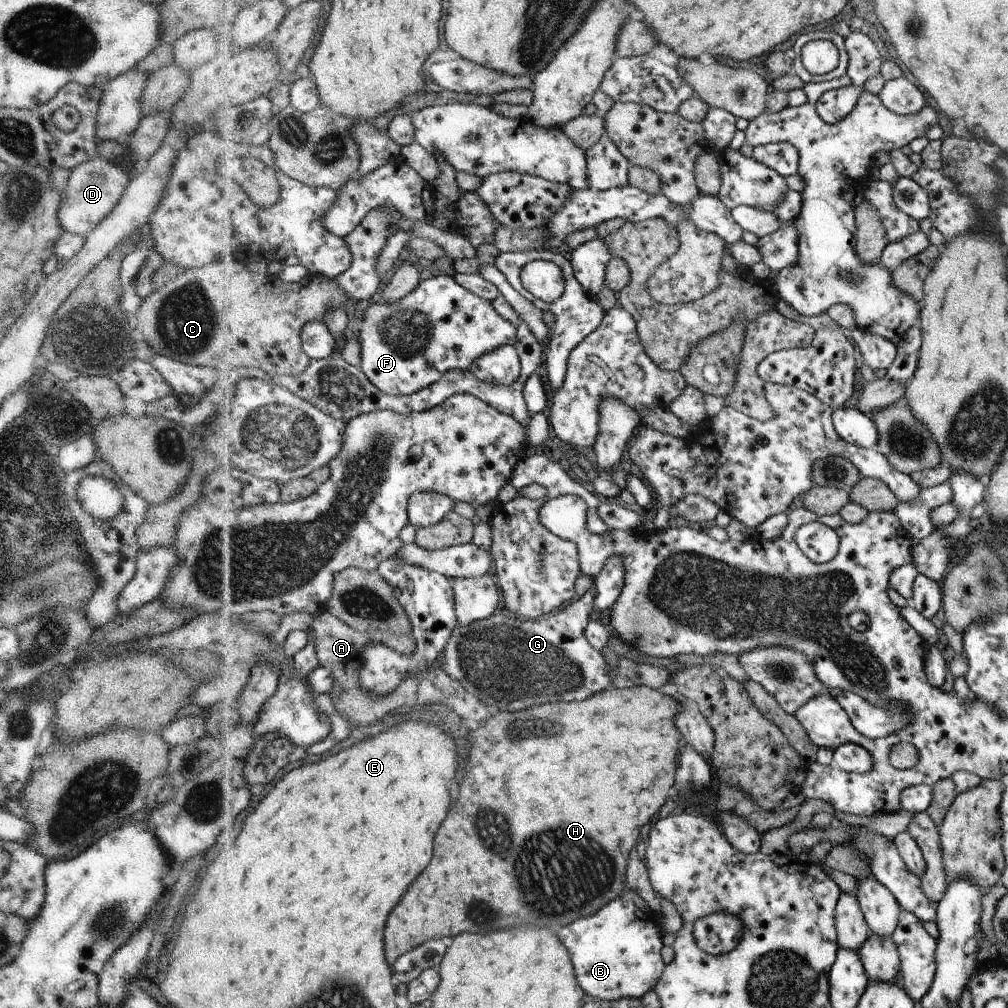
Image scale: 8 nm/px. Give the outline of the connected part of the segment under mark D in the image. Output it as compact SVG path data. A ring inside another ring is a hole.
M98 154L71 170L68 184L62 194L62 204L58 210L60 226L65 232L80 234L86 238L100 224L100 221L112 212L132 177L133 174L110 164L108 160L102 160Z

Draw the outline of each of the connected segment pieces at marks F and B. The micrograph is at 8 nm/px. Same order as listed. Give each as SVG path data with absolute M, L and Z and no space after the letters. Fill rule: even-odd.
M434 276L428 280L422 280L420 287L412 292L409 296L402 298L396 303L384 303L374 302L371 304L364 313L364 322L361 324L361 336L360 340L363 343L363 362L361 368L365 371L365 374L372 380L373 384L376 384L386 395L412 395L421 392L423 389L428 389L435 383L441 382L446 372L450 370L463 370L470 372L471 367L486 354L492 353L494 350L500 349L503 345L512 345L517 342L517 326L514 323L510 323L508 319L502 318L499 312L493 307L492 302L488 299L482 299L472 291L468 290L458 283L455 276Z
M620 896L608 902L597 913L580 918L578 922L574 922L574 926L564 926L562 938L566 938L564 944L571 955L577 982L586 996L604 1001L620 1001L627 997L640 999L646 992L655 990L666 971L666 958L662 958L662 950L666 950L663 935L667 931L666 926L660 925L654 912L635 906L629 896Z

